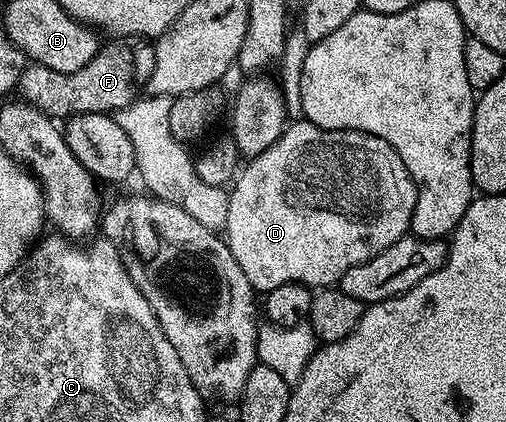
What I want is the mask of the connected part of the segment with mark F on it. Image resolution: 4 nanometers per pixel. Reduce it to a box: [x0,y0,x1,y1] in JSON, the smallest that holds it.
[17,39,135,119]

